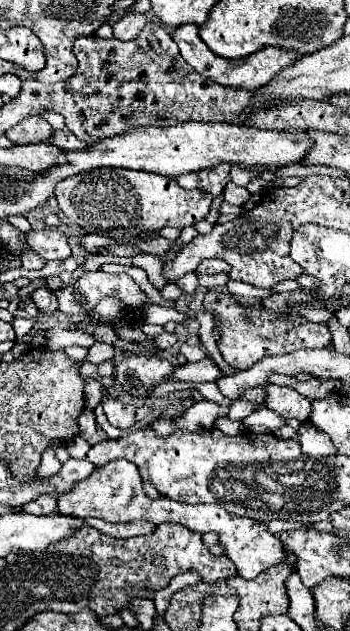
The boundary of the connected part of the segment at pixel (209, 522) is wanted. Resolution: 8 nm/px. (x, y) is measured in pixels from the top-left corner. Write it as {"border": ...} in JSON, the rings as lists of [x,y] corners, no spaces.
{"border":[[[115,459],[109,461],[103,467],[97,467],[87,479],[79,481],[71,491],[63,493],[57,499],[59,513],[63,515],[73,515],[73,517],[99,517],[103,521],[135,521],[135,519],[145,519],[151,523],[181,523],[187,529],[195,533],[217,533],[219,535],[219,545],[225,549],[225,557],[231,559],[231,563],[237,567],[237,575],[243,579],[253,579],[257,577],[263,569],[269,569],[275,563],[281,563],[285,559],[283,543],[279,541],[277,535],[269,533],[263,523],[249,519],[249,517],[237,517],[221,509],[219,505],[189,505],[189,503],[179,503],[169,497],[159,497],[151,499],[145,495],[143,485],[141,485],[141,475],[135,463],[127,459]]]}

